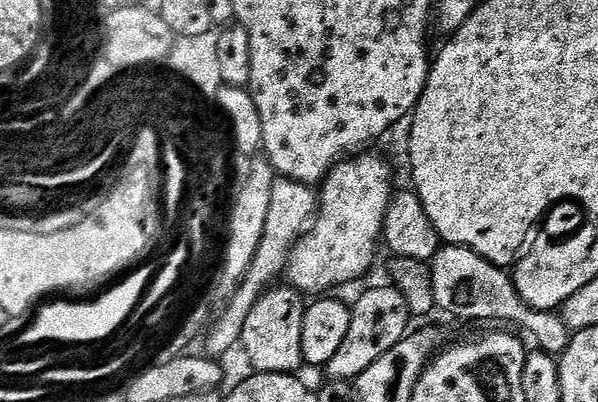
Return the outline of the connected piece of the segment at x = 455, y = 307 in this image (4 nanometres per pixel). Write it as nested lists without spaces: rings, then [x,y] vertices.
[[[445,244],[433,257],[430,270],[434,303],[440,311],[458,319],[514,323],[530,333],[543,352],[554,357],[566,349],[572,335],[561,316],[554,311],[540,312],[527,307],[515,289],[513,278],[501,266],[488,263],[470,248]]]

